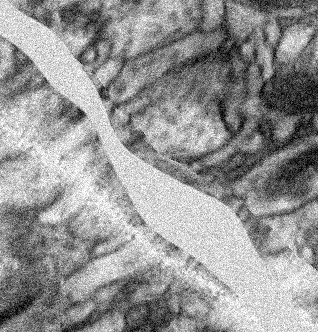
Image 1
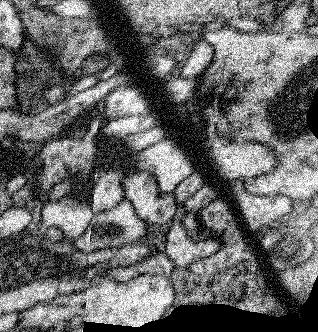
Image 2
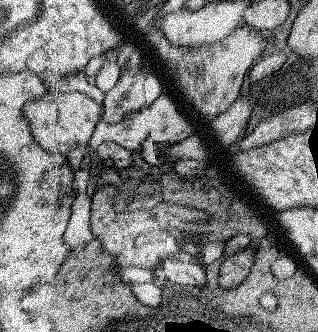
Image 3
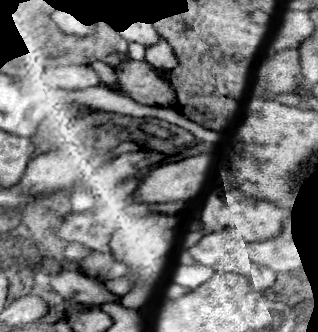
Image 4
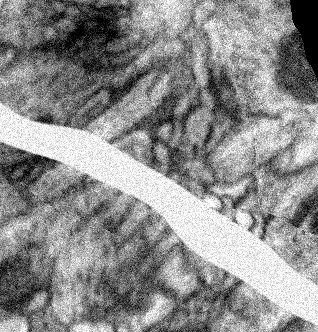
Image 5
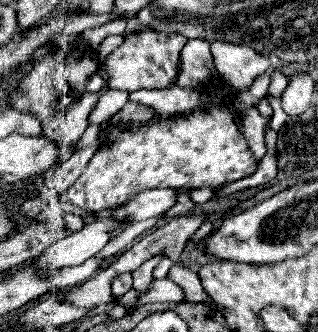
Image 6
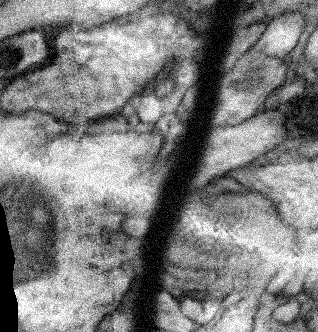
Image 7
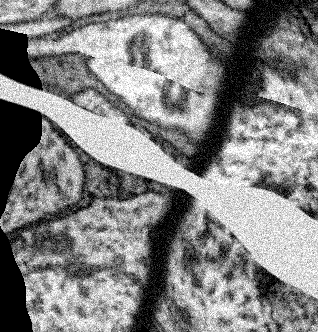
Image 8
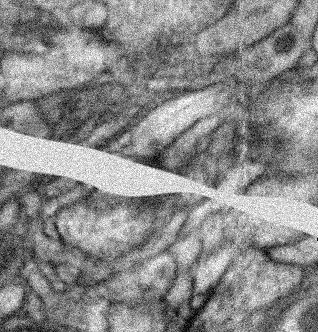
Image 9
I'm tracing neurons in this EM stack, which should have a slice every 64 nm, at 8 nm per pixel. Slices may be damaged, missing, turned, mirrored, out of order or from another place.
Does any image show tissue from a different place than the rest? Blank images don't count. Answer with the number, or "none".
8

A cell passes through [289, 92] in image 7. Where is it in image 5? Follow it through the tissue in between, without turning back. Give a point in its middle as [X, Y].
[35, 302]

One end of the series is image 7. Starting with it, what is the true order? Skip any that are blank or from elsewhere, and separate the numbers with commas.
7, 3, 5, 2, 4, 9, 1, 6

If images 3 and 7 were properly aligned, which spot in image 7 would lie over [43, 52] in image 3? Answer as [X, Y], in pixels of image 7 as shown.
[58, 94]

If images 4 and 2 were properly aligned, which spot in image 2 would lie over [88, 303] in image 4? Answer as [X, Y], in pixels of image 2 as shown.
[70, 199]

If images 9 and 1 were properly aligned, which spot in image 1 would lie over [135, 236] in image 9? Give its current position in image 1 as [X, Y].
[146, 121]

